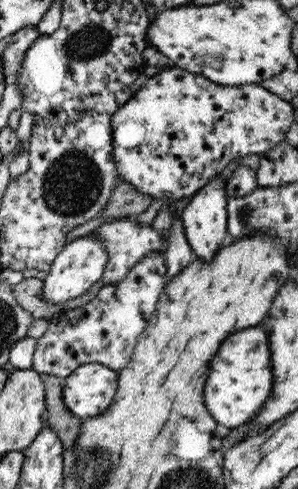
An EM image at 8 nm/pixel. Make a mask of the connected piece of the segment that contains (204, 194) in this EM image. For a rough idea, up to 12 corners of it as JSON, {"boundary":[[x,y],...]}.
{"boundary":[[221,175],[182,208],[195,259],[231,244],[229,195]]}

